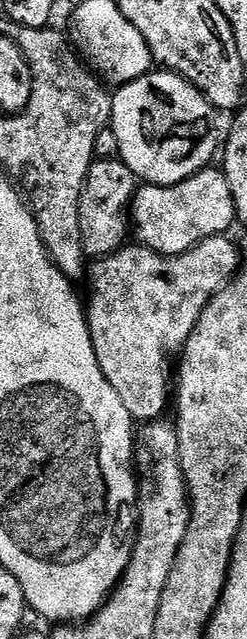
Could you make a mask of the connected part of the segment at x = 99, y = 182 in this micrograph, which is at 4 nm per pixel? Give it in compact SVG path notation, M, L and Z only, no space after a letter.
M115 160L115 162L95 161L92 167L92 177L88 183L88 189L84 195L84 241L86 243L87 255L101 260L109 255L118 253L127 245L128 239L132 234L132 207L134 205L134 195L139 189L140 180L128 168L125 162Z

